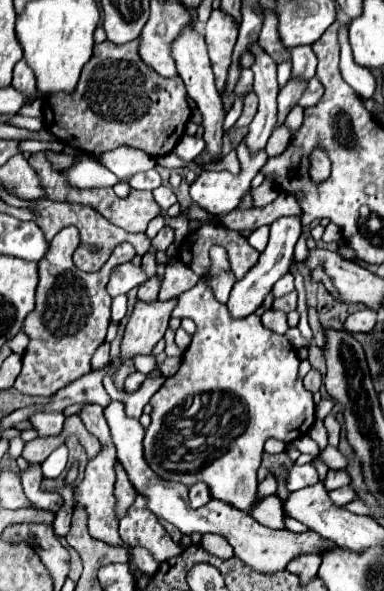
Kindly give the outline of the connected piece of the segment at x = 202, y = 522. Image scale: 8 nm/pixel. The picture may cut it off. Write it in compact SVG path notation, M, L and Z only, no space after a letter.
M111 402L105 408L105 418L109 422L111 428L111 438L117 446L117 458L123 464L123 470L129 474L129 482L133 484L133 488L137 490L137 494L147 498L147 508L159 518L159 520L167 520L173 526L177 526L183 534L207 534L207 532L215 532L221 534L229 540L229 544L235 550L235 556L241 558L245 564L253 566L253 570L265 572L265 574L273 574L277 570L285 570L287 562L293 560L299 554L321 554L321 550L325 550L325 546L331 546L333 542L317 536L317 534L301 534L301 538L297 538L293 532L289 530L269 530L267 526L261 526L253 516L249 516L247 512L241 510L233 510L233 506L225 506L225 502L217 502L211 500L207 506L203 508L193 509L190 507L187 494L189 489L181 483L170 482L157 478L157 474L153 474L153 470L149 470L145 458L143 458L143 450L141 450L141 438L145 434L143 426L139 424L139 420L129 418L123 410L123 404L119 402Z

